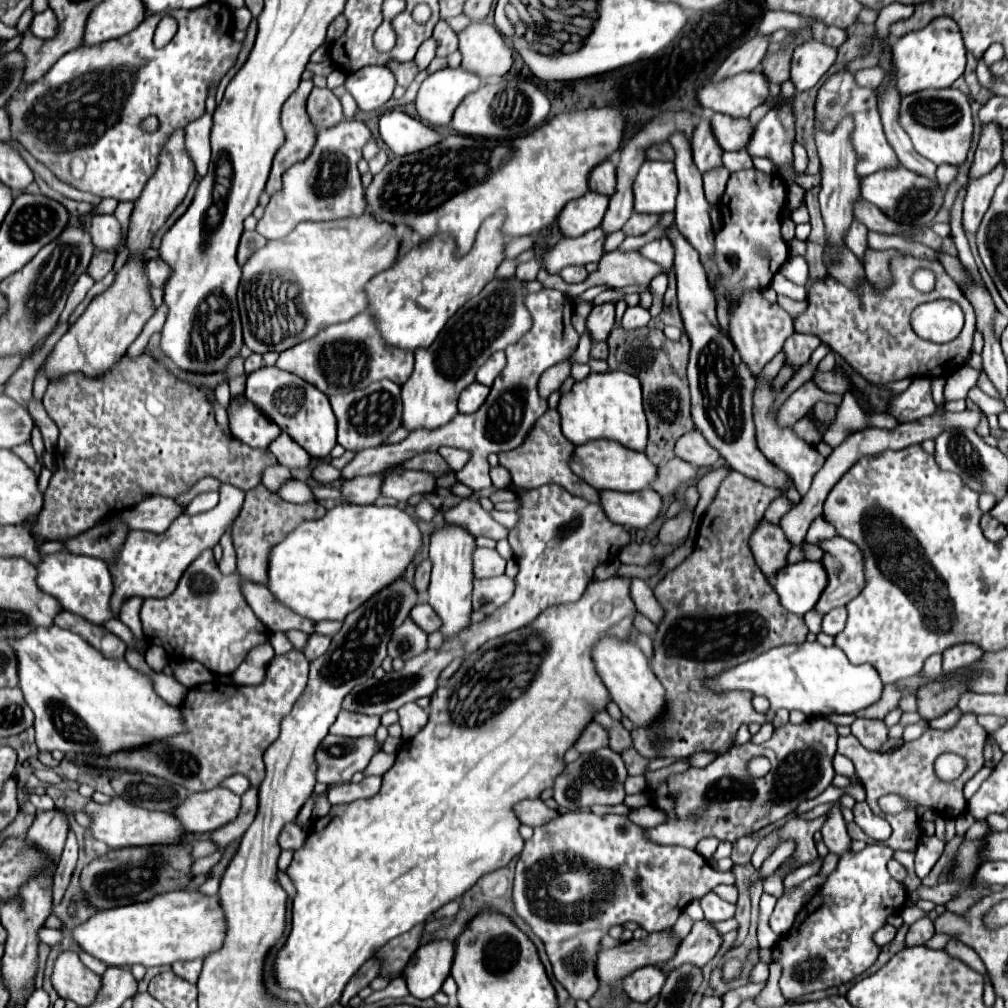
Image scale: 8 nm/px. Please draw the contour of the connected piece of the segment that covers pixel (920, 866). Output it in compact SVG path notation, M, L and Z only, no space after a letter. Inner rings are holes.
M924 835L920 839L916 849L916 875L920 879L924 879L930 873L930 869L936 865L942 851L944 851L944 841L940 841L938 837Z

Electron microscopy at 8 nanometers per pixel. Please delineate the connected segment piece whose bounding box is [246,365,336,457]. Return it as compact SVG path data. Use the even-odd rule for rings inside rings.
M260 367L248 375L246 397L270 417L282 431L286 431L300 447L312 457L328 457L336 445L336 417L332 413L328 397L306 383L304 379L274 367Z

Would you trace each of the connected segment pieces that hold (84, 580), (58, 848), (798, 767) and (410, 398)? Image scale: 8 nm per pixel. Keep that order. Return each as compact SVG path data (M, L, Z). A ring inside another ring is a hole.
M68 551L52 553L42 559L38 565L38 587L50 595L54 595L66 611L72 611L96 625L102 625L110 619L114 619L110 599L114 591L112 575L108 577L108 567L104 567L104 561L92 559L92 557L82 557L82 555L72 555Z
M60 809L36 813L36 819L34 819L32 827L28 829L26 839L36 843L52 859L52 867L48 869L48 873L54 871L54 863L62 855L68 831L70 831L70 823Z
M814 717L798 725L786 723L776 727L770 741L762 745L734 745L728 753L716 757L702 769L690 767L684 773L670 775L668 781L664 779L660 785L646 791L652 795L652 805L668 815L668 823L648 829L646 835L654 843L680 845L686 849L696 849L696 843L704 837L736 841L744 835L752 835L762 827L794 813L800 801L820 795L832 783L832 757L836 753L836 741L836 723L828 717ZM754 757L770 759L772 769L764 777L748 775L748 763ZM688 815L698 815L700 819L692 821Z
M518 277L510 279L492 279L480 295L472 297L456 315L446 323L444 331L440 331L436 343L428 349L416 349L416 363L410 379L402 385L402 401L404 415L402 423L410 429L436 429L448 423L456 413L456 401L462 389L466 389L484 361L494 351L506 349L510 343L516 343L530 327L532 317L524 305L526 281Z

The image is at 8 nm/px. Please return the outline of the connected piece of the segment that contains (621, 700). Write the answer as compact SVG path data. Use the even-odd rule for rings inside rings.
M612 637L600 639L594 647L594 663L602 683L608 687L612 701L620 707L624 717L628 717L636 727L650 727L656 719L662 717L666 705L666 691L660 685L658 677L652 673L648 659L638 649L634 641L618 641Z

